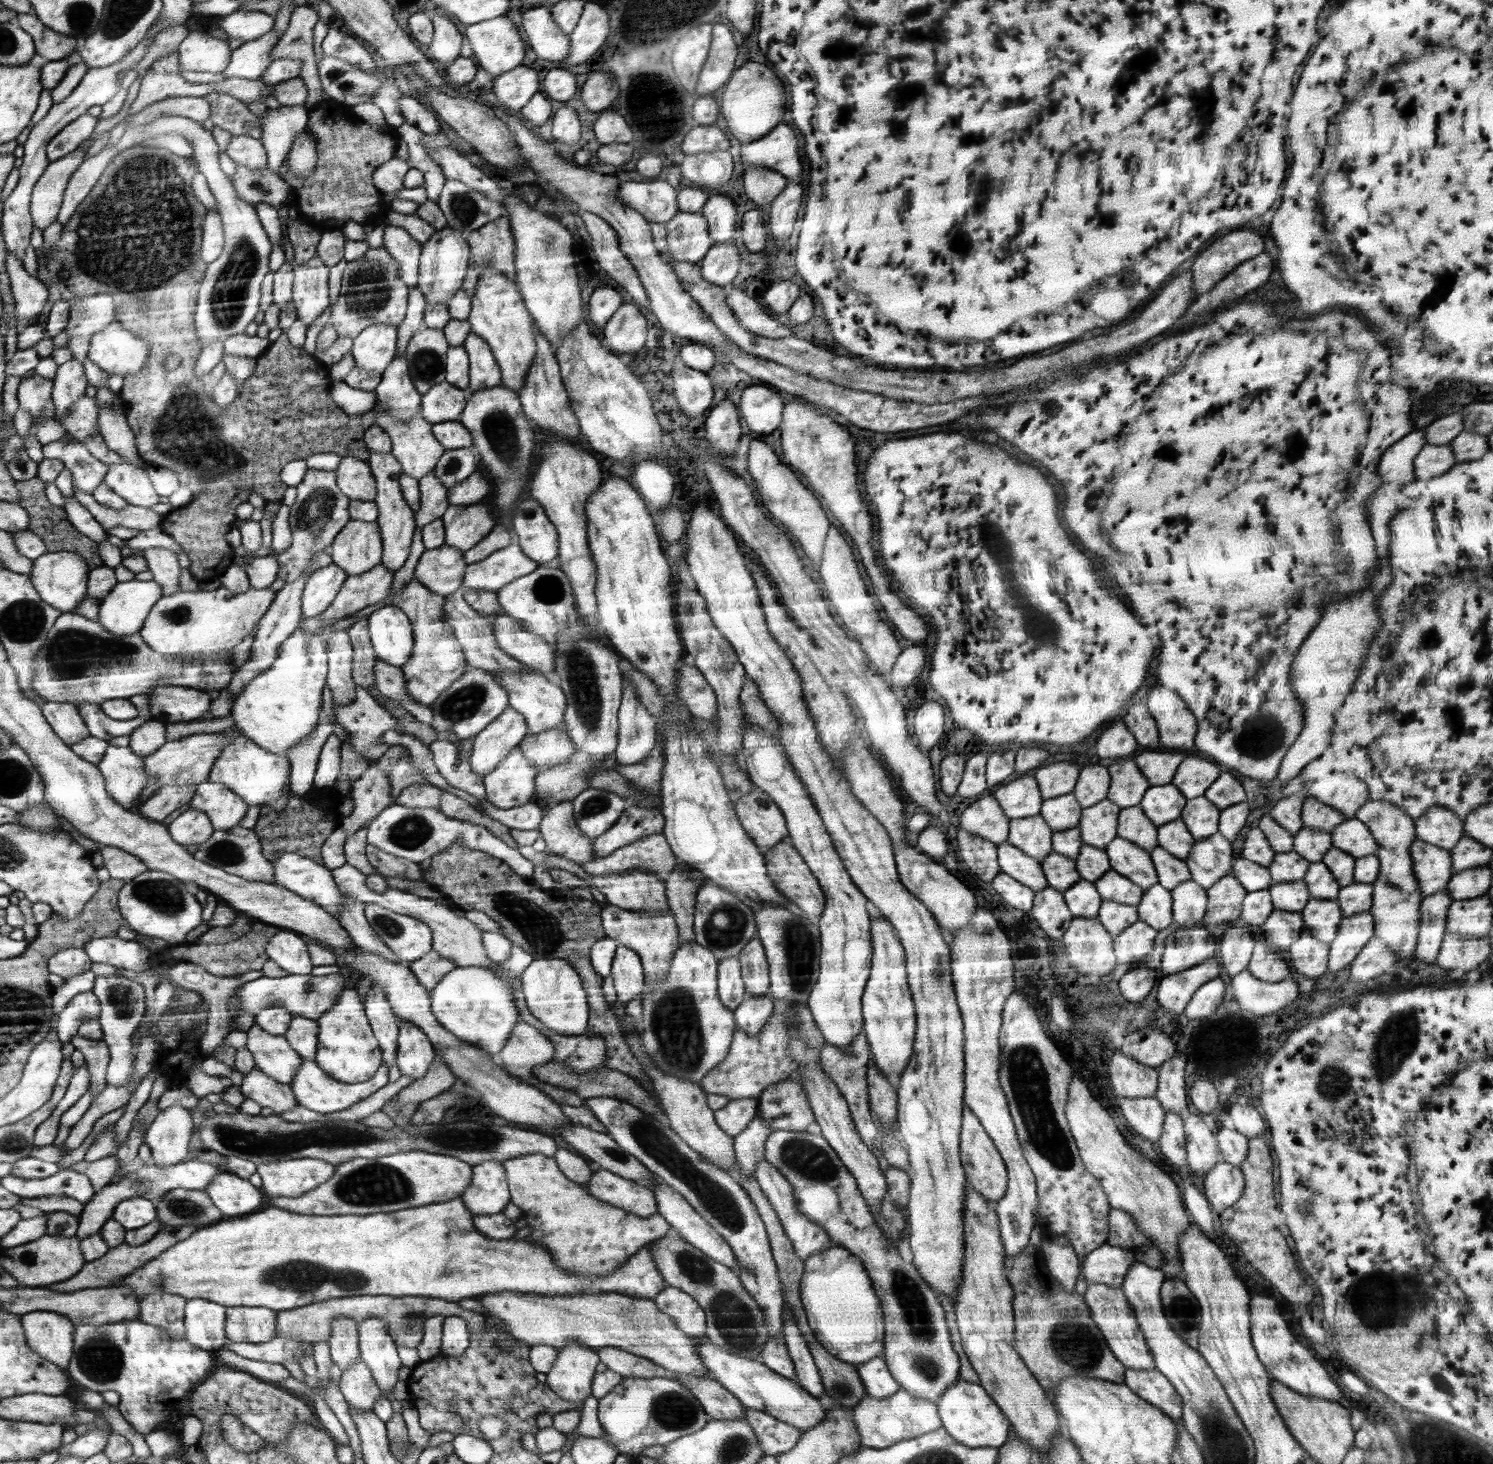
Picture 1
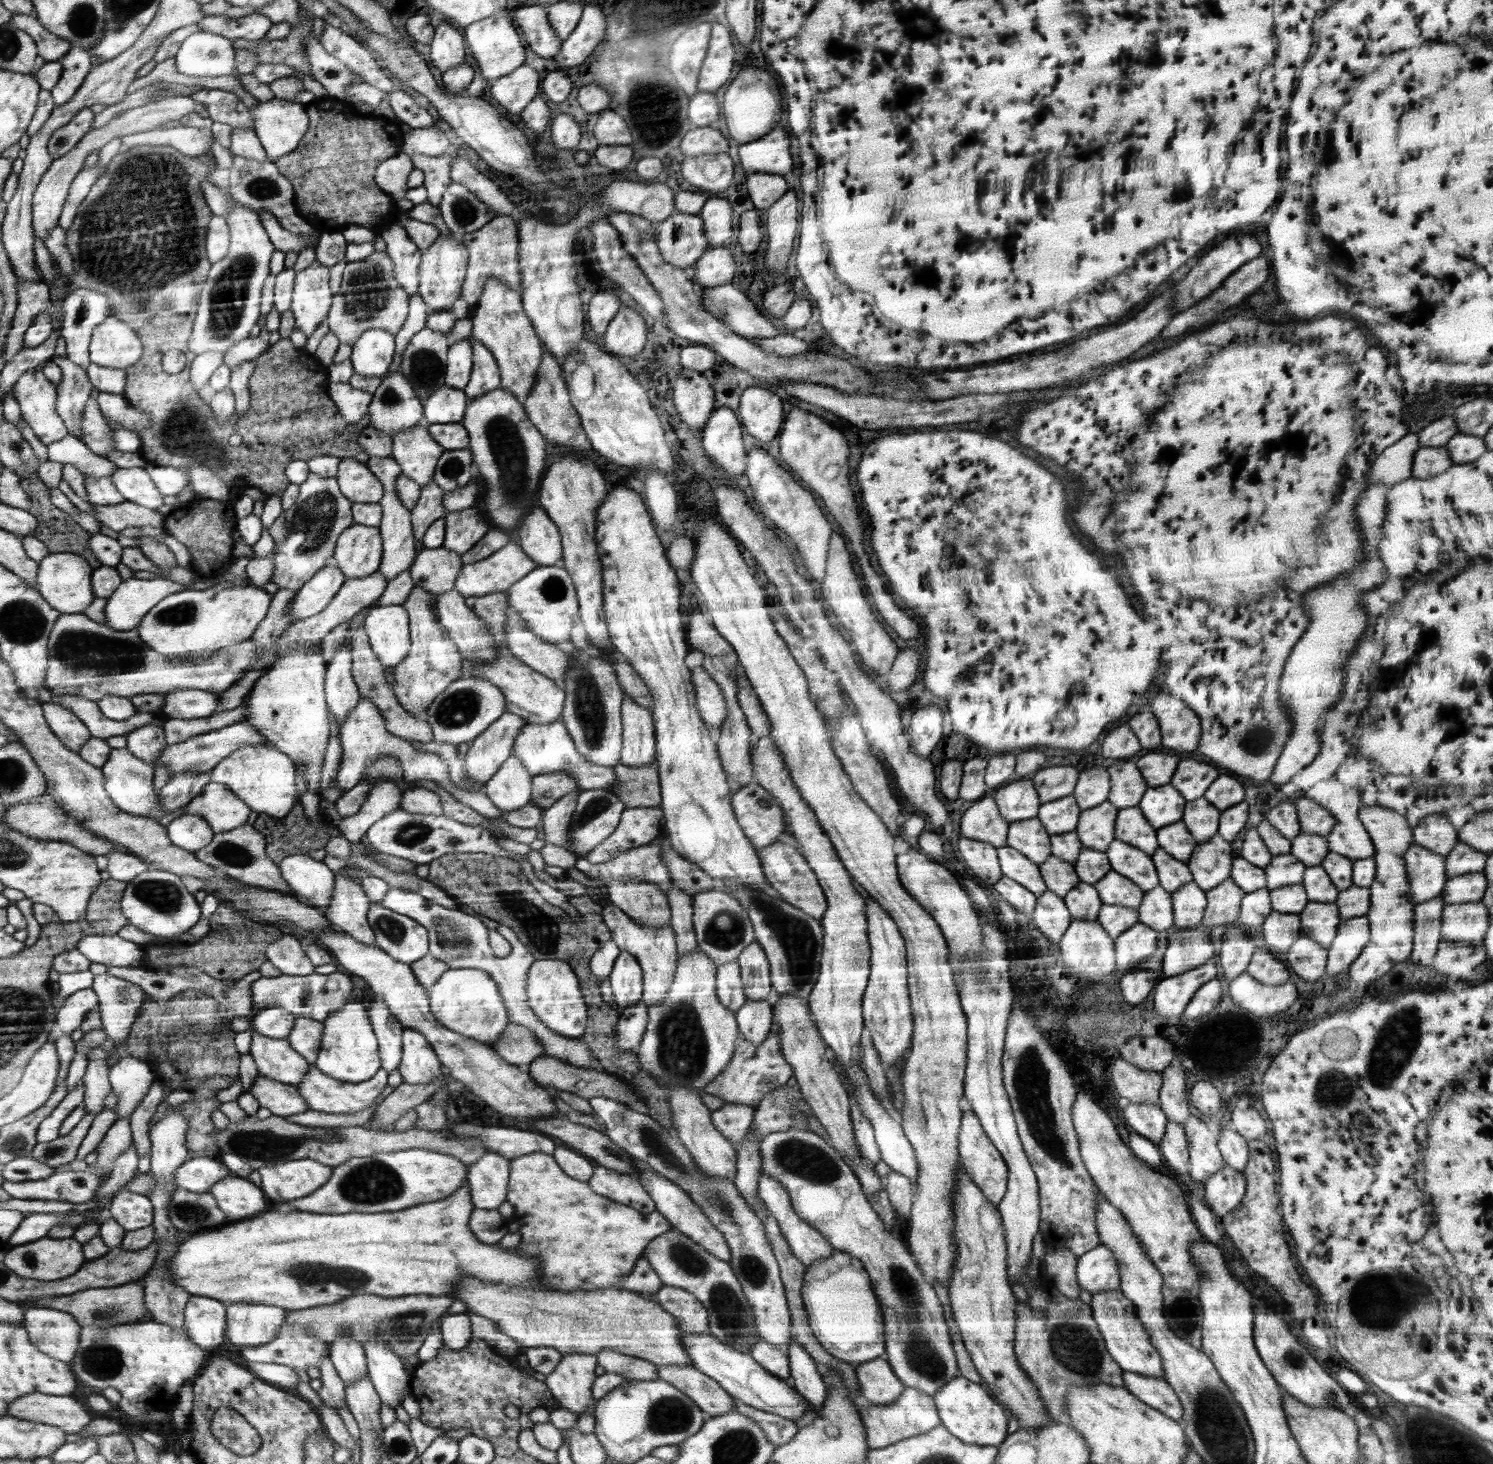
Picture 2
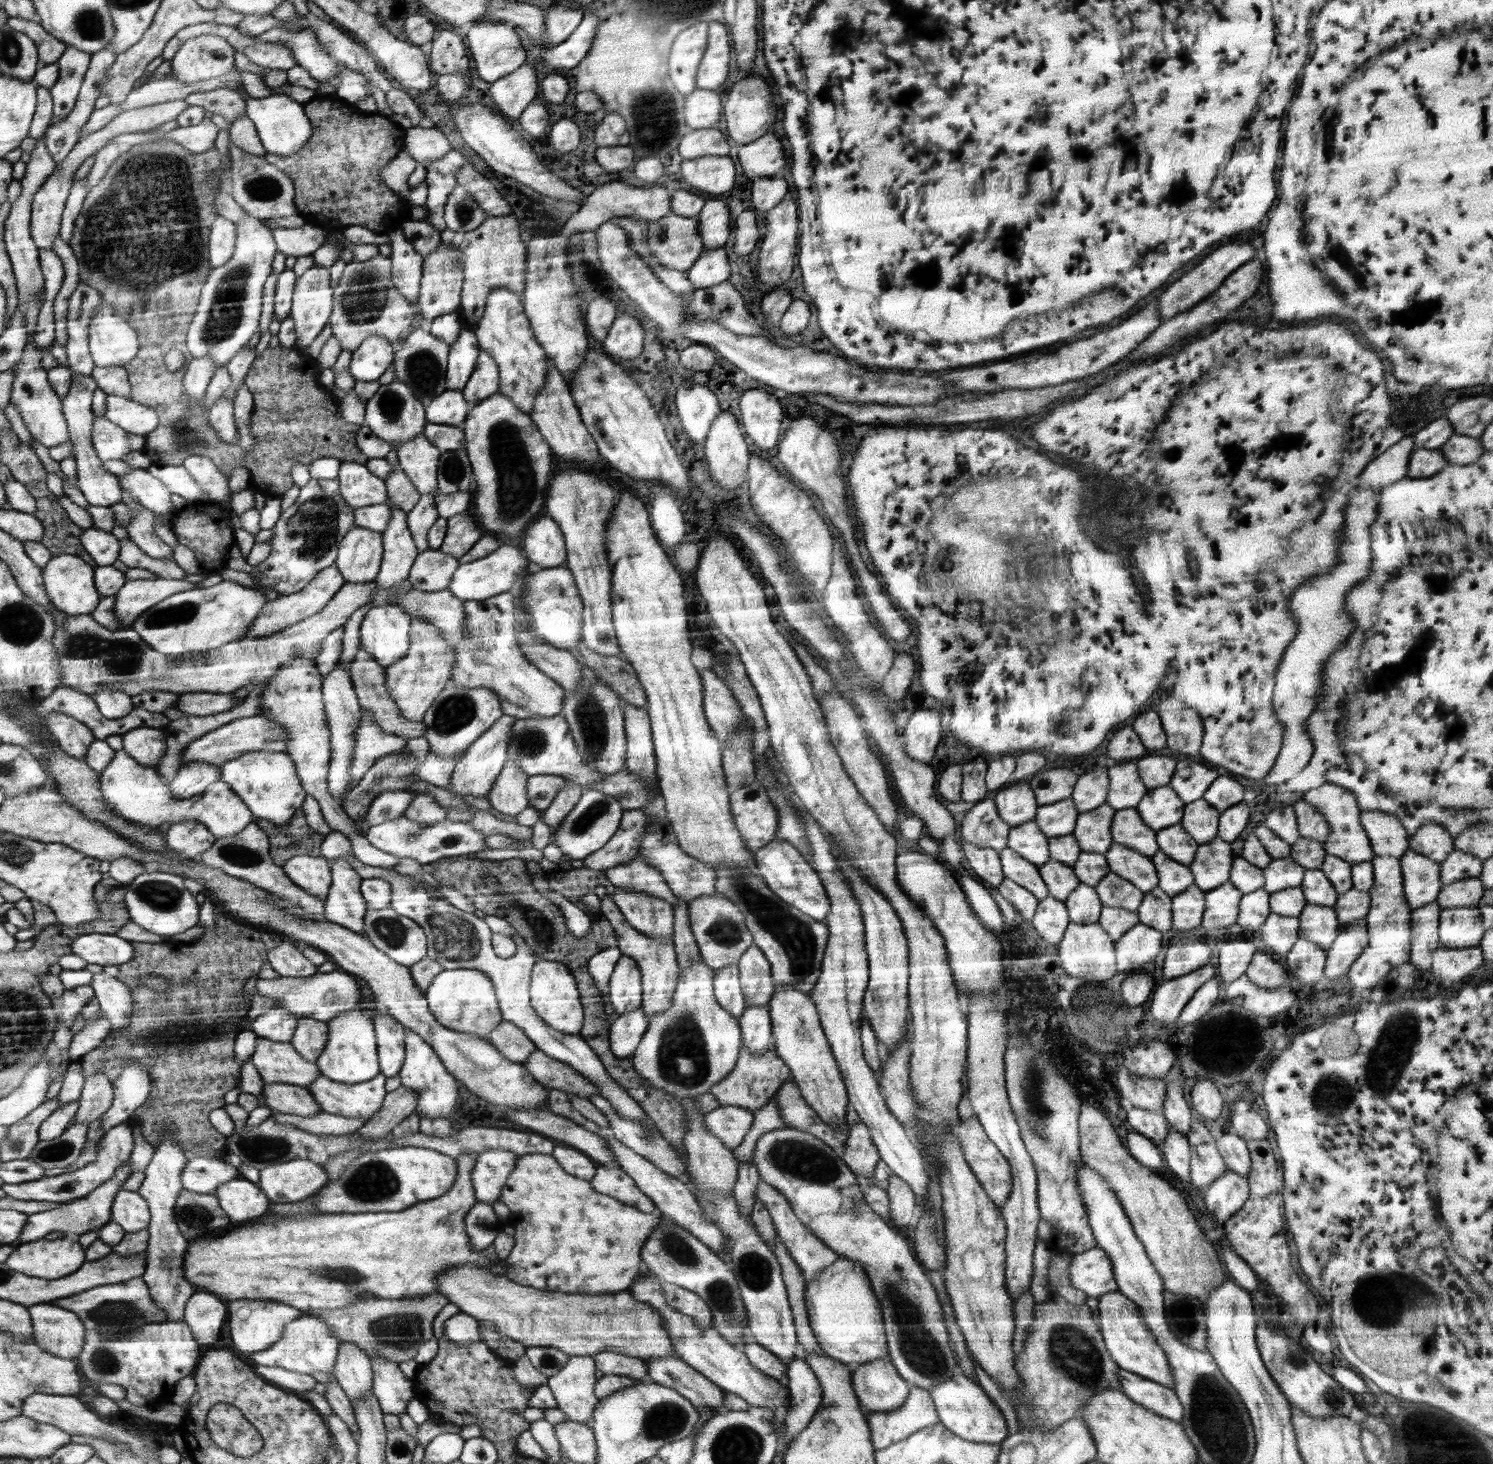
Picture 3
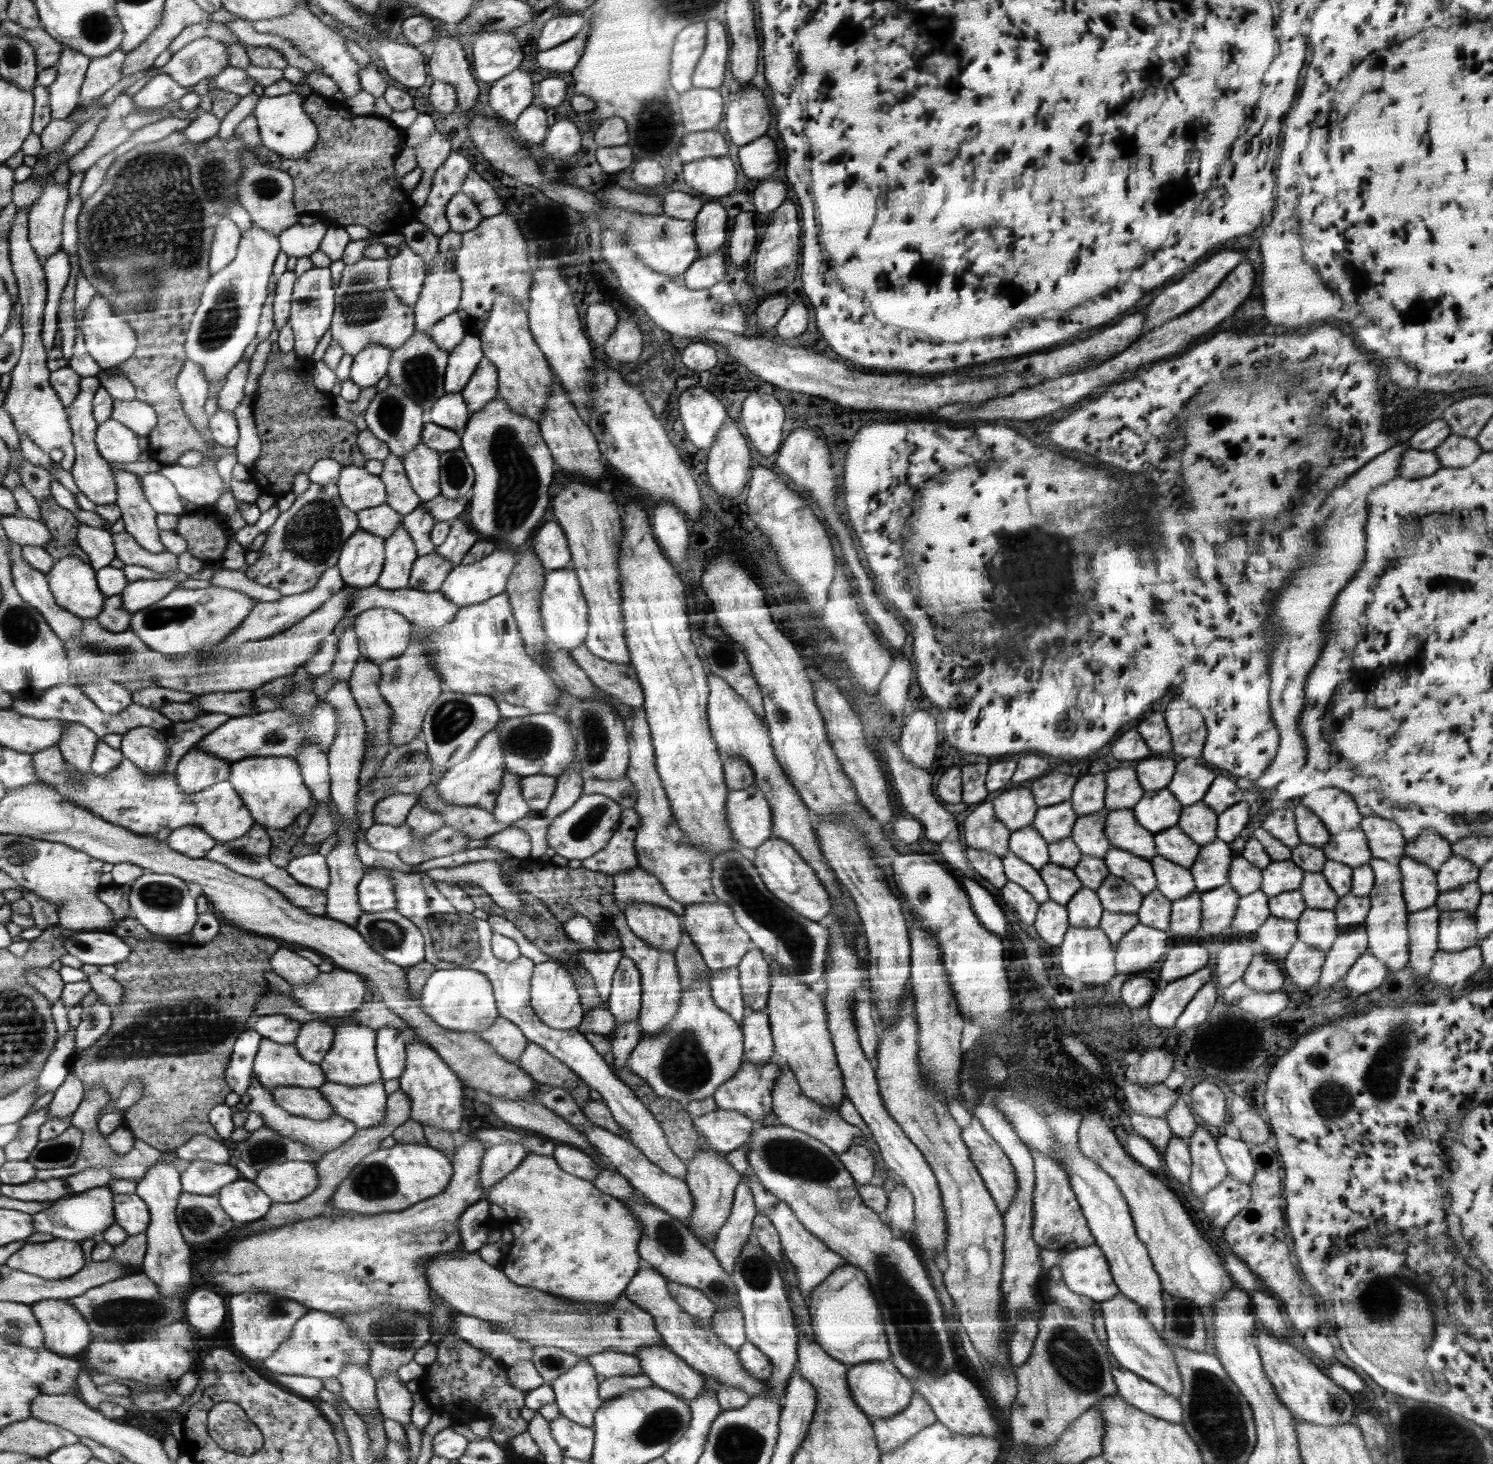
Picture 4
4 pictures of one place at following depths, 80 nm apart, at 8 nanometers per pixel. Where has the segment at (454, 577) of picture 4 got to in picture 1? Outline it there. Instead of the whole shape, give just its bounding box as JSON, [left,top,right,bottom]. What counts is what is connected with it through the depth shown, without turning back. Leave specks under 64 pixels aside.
[461,543,539,591]

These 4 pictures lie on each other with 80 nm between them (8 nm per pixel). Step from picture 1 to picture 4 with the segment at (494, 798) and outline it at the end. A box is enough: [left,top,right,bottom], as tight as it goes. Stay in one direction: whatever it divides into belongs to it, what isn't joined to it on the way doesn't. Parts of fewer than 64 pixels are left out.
[491,772,532,827]

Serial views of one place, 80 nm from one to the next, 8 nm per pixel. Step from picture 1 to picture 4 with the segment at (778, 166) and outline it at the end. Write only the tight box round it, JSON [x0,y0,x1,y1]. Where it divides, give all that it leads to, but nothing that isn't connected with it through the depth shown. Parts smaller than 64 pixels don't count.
[738,136,778,178]

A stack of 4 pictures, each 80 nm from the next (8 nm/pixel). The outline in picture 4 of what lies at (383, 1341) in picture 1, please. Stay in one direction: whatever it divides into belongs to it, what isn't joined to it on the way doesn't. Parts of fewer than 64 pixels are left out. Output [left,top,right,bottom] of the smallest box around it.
[375,1373,413,1426]

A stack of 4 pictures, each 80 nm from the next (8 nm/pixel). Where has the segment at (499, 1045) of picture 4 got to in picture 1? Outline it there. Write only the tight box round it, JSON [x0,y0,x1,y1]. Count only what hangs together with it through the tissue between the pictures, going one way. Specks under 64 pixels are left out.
[499,1020,554,1069]

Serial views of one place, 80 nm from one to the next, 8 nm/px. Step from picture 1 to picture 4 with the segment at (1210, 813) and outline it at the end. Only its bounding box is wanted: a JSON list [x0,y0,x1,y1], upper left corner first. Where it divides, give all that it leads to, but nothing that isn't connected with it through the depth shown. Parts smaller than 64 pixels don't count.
[1177,801,1218,847]

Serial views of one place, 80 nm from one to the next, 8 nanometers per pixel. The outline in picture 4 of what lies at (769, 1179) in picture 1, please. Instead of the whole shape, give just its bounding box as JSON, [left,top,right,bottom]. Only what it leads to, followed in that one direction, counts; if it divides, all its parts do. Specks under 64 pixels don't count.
[748,1174,847,1299]

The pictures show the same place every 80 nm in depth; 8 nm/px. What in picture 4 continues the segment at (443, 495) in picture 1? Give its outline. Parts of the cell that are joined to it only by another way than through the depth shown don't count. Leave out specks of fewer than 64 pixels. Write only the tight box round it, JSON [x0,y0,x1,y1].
[403,505,437,556]

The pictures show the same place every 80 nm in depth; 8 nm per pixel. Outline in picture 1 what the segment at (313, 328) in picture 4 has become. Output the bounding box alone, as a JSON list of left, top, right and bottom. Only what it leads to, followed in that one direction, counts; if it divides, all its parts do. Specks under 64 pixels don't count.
[291,256,330,326]

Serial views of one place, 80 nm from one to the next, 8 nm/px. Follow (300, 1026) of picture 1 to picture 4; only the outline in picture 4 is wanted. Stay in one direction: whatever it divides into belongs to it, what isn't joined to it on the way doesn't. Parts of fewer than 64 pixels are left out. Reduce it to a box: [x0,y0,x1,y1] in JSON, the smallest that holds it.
[294,1019,336,1064]

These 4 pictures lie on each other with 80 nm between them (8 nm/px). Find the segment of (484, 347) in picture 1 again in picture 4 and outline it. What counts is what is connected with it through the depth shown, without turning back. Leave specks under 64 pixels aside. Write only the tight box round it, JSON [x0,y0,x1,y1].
[458,356,497,414]

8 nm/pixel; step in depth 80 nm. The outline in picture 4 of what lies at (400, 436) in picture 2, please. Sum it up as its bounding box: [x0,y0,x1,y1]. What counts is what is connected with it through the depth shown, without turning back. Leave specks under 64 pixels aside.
[403,442,442,502]

